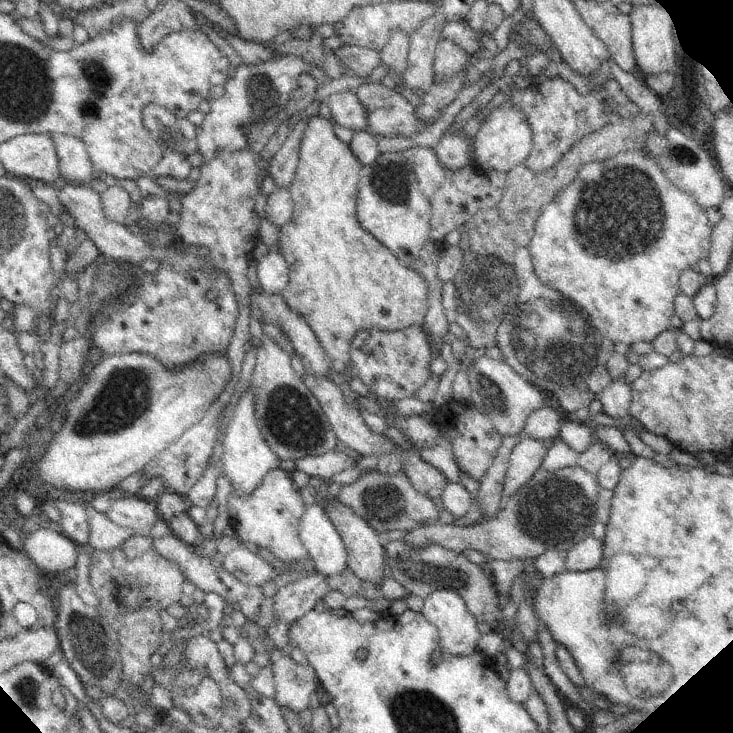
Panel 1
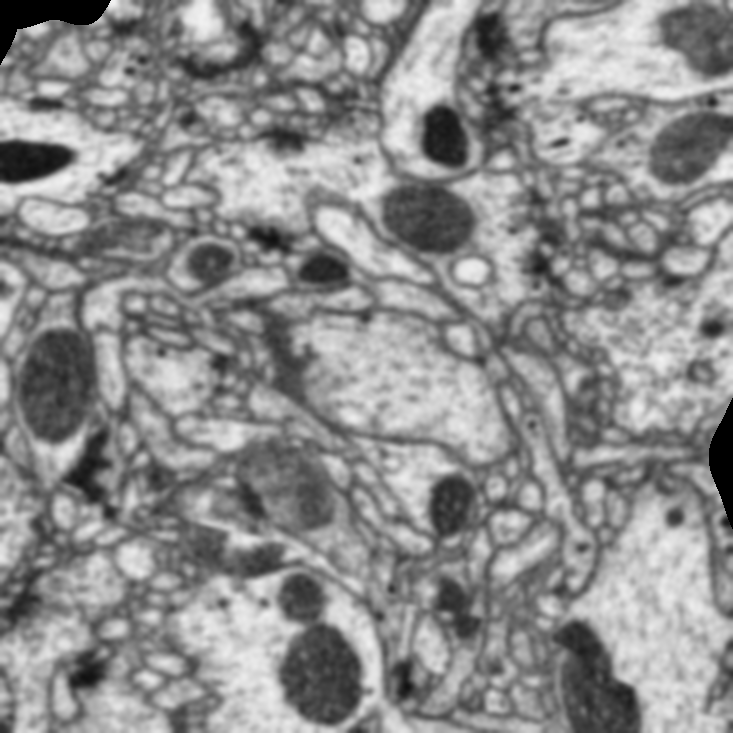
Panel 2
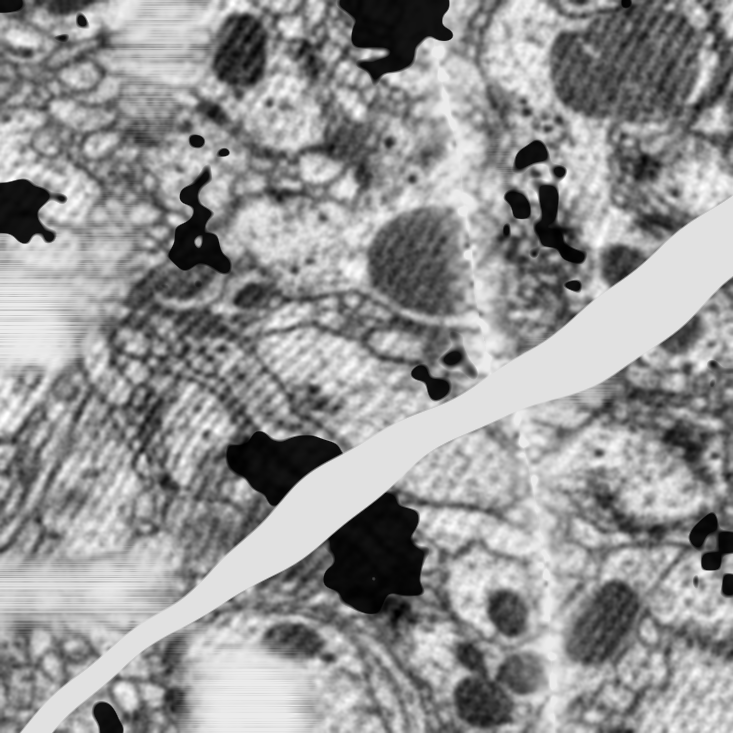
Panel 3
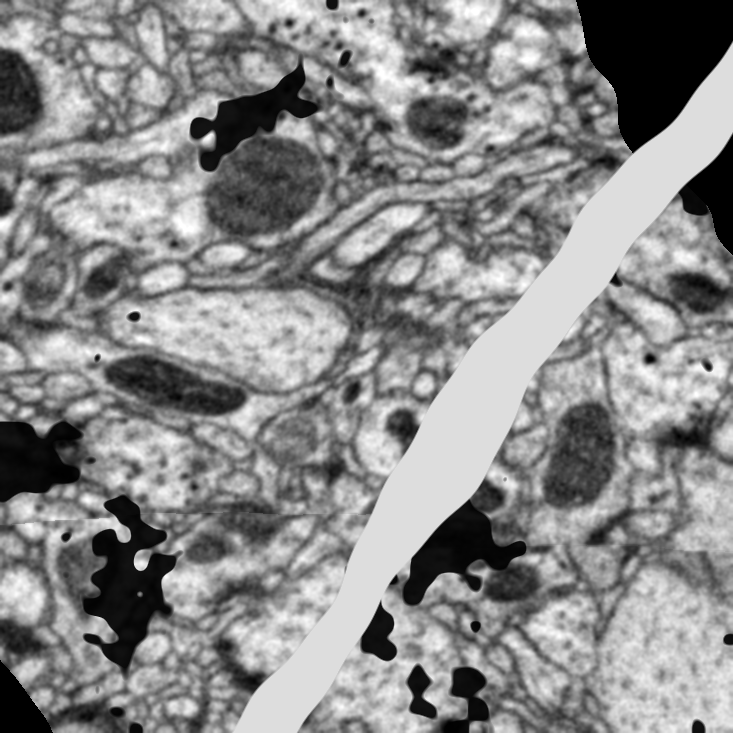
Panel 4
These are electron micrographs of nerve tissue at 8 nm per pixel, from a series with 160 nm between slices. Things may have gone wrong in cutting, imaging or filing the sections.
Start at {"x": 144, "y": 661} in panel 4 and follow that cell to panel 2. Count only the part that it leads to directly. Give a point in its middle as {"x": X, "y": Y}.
{"x": 133, "y": 557}

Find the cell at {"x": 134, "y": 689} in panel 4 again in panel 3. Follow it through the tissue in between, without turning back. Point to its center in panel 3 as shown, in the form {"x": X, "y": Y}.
{"x": 88, "y": 510}

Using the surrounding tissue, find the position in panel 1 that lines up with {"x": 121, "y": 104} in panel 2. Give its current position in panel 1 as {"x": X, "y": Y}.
{"x": 306, "y": 701}

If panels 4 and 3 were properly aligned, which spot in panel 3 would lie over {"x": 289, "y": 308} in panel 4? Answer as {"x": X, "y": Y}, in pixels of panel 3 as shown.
{"x": 406, "y": 381}

